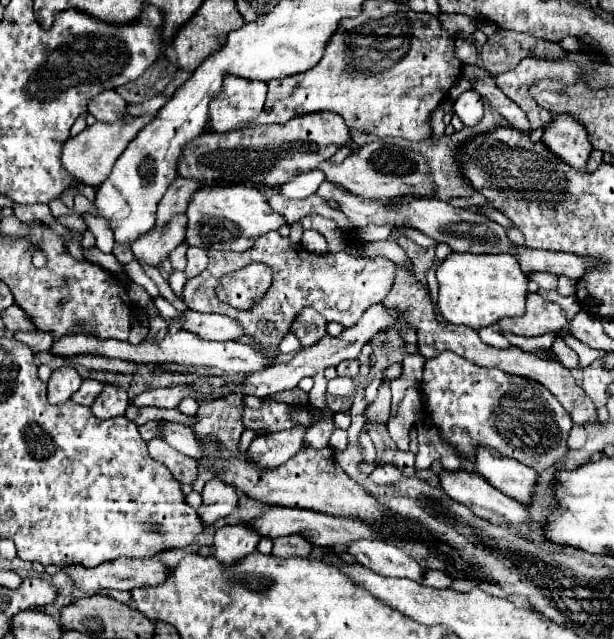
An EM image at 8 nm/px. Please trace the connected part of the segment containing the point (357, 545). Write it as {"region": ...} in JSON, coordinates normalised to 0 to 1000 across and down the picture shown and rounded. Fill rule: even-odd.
{"region":[[[591,844],[572,850],[568,859],[581,878],[604,890],[607,897],[617,897],[624,903],[663,903],[679,912],[686,912],[692,890],[682,887],[682,881],[660,865],[656,856],[634,853],[630,847],[617,844]]]}

